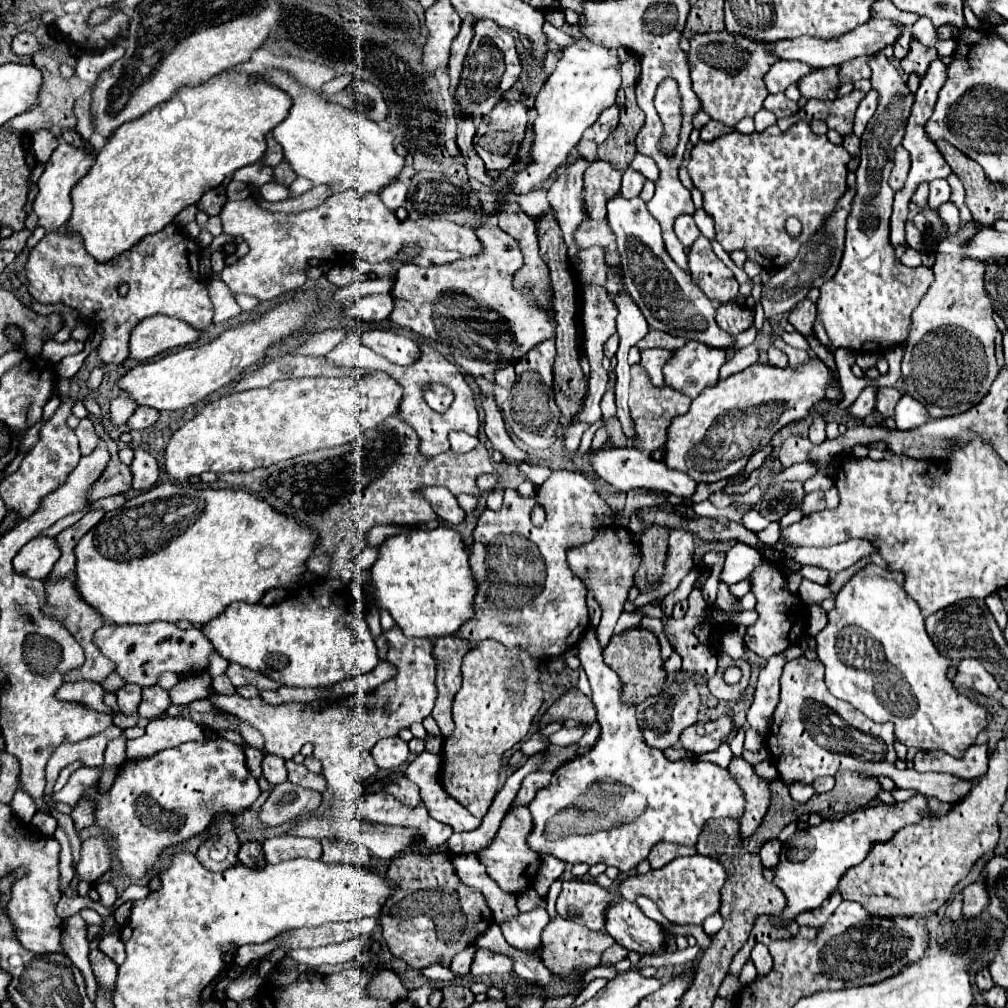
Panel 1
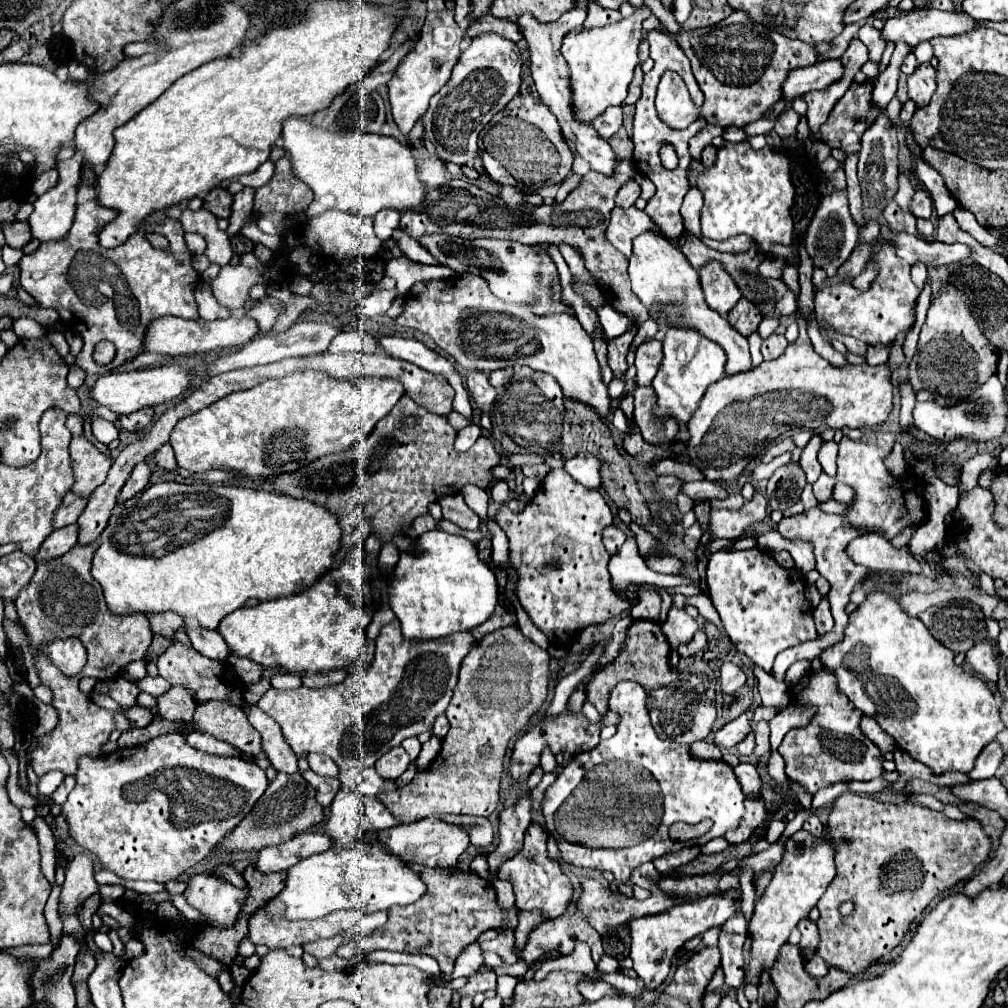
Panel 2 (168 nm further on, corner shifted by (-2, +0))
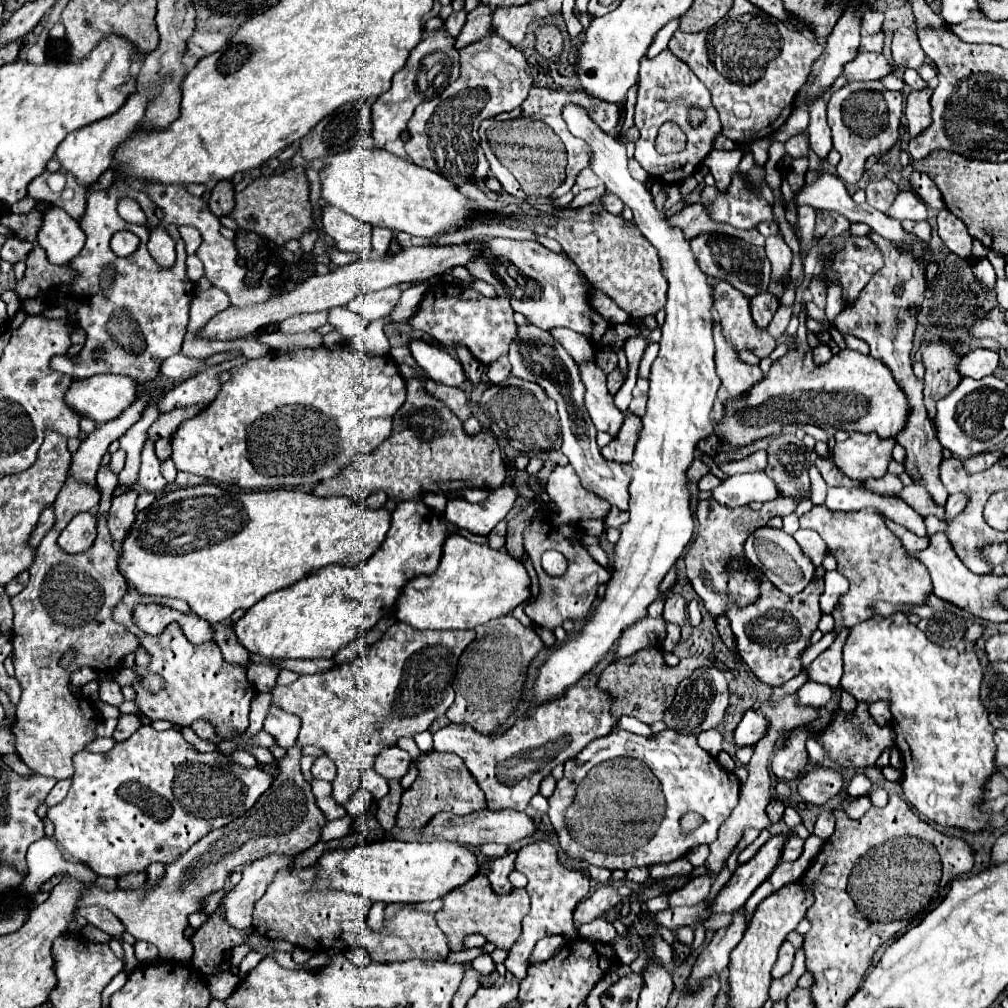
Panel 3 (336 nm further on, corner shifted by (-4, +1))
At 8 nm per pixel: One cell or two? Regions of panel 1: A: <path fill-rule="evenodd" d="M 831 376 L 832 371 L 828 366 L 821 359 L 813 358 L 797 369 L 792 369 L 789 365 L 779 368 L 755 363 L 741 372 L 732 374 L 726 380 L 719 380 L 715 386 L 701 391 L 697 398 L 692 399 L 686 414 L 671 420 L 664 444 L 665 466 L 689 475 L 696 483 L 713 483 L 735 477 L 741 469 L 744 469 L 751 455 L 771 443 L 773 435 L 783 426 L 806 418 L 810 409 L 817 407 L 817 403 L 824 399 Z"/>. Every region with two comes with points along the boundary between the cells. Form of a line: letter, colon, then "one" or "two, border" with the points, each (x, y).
A: one

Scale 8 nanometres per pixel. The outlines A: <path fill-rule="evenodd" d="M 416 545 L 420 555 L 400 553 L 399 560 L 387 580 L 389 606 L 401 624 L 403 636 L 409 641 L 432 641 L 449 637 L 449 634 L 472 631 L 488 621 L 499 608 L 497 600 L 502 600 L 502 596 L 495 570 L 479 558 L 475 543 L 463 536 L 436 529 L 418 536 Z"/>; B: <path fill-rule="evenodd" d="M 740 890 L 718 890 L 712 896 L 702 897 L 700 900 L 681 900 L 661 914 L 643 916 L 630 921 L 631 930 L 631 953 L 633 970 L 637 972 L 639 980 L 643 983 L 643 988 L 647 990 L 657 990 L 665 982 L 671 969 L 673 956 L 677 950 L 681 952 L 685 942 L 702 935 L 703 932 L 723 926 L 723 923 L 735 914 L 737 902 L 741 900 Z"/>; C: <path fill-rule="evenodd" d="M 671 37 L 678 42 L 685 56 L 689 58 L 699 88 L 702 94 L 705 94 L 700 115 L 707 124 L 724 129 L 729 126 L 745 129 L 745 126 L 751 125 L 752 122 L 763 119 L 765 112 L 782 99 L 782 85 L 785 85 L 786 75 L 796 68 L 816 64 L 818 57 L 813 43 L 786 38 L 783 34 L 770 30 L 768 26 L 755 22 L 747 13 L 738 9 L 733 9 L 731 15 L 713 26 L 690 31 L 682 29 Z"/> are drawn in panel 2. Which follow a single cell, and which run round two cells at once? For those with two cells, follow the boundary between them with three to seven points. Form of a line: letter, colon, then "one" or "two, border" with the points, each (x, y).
A: one
B: one
C: one

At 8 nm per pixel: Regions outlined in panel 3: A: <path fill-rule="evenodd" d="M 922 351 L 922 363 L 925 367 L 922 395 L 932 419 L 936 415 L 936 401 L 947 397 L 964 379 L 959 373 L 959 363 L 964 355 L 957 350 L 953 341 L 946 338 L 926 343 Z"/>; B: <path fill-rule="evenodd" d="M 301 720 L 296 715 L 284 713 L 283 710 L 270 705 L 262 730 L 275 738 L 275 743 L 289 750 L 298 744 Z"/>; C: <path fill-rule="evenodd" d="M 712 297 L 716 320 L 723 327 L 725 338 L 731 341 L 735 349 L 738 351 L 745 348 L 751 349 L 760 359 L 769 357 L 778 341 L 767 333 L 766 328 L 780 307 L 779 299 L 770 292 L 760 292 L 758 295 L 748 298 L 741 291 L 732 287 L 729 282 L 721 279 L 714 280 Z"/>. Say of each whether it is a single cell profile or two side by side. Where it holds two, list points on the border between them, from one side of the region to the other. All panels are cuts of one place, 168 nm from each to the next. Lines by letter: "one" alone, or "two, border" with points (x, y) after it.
A: one
B: one
C: two, border (750, 298), (749, 310), (752, 321), (756, 326), (765, 329)

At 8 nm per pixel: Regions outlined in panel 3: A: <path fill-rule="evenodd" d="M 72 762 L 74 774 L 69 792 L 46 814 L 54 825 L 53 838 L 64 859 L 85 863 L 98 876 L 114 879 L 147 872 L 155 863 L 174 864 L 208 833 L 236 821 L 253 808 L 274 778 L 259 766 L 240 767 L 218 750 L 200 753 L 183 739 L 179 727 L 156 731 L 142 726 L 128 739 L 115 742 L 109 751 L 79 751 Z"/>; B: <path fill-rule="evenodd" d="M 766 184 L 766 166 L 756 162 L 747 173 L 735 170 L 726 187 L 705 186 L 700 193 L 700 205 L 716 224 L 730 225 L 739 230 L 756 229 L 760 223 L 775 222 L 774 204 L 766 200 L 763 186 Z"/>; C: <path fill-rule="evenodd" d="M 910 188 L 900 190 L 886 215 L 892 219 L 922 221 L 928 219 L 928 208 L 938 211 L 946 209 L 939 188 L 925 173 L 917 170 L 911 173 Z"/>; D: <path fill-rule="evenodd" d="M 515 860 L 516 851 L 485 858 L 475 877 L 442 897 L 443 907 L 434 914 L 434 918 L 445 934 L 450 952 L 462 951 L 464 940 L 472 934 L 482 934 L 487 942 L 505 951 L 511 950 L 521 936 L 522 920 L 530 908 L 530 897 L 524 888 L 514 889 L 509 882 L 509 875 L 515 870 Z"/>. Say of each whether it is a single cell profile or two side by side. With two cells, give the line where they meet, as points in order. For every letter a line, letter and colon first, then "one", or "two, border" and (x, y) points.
A: one
B: one
C: two, border (909, 188), (919, 197), (928, 207)
D: two, border (481, 868), (491, 887), (500, 895), (514, 889)

